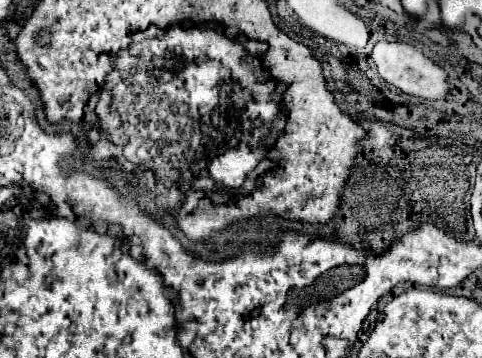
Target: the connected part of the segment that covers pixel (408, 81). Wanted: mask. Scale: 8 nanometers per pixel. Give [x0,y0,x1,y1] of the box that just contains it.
[373,41,449,101]

